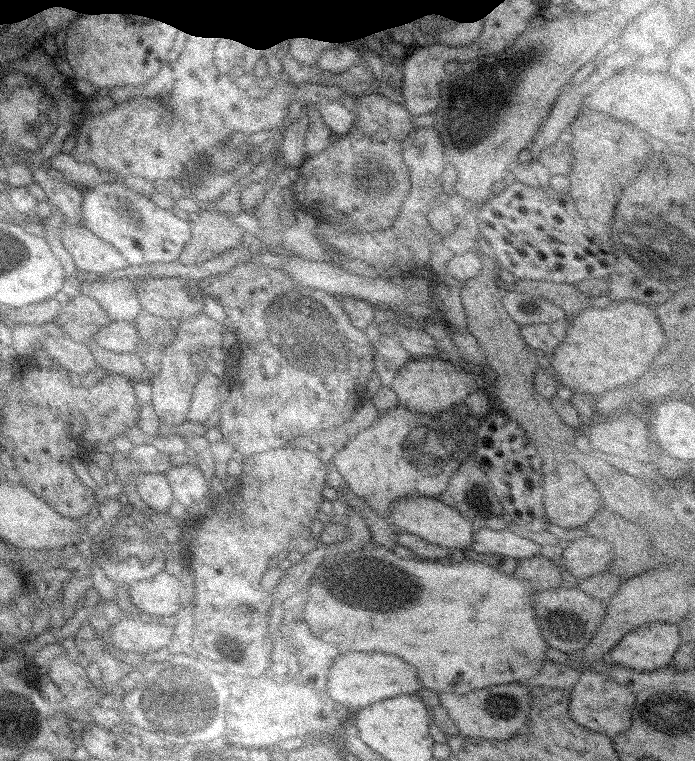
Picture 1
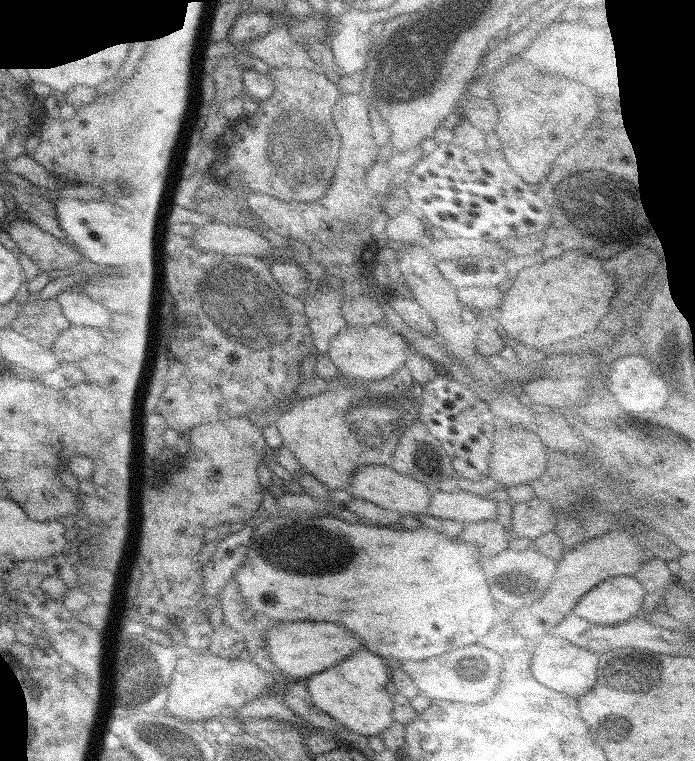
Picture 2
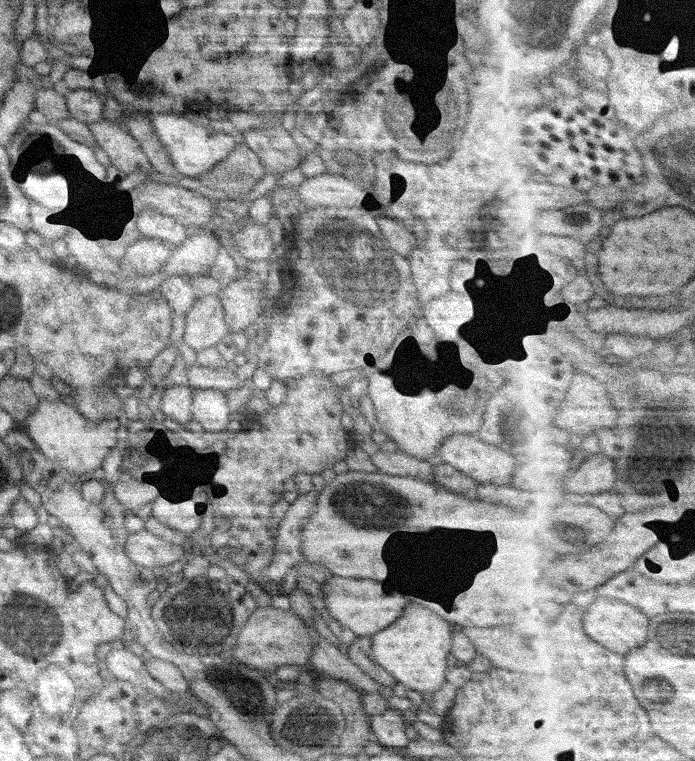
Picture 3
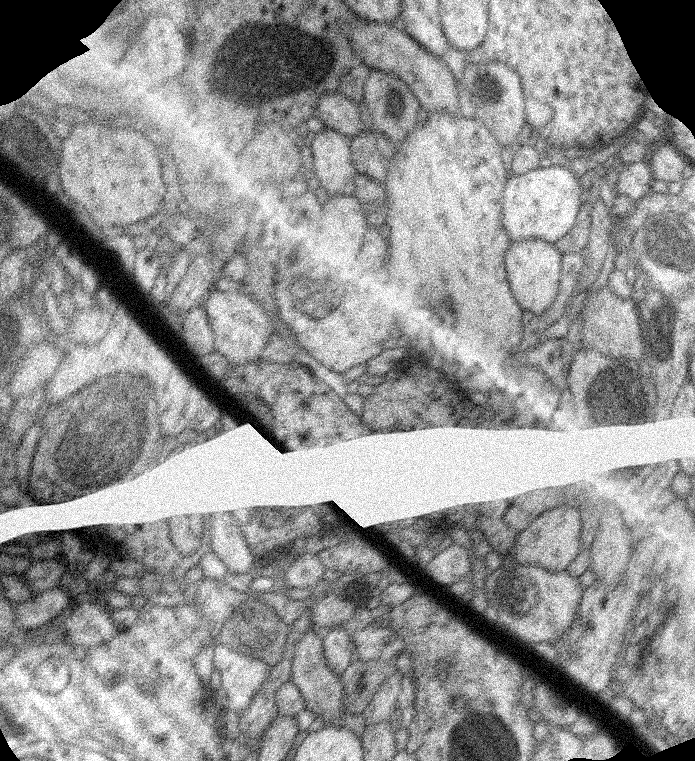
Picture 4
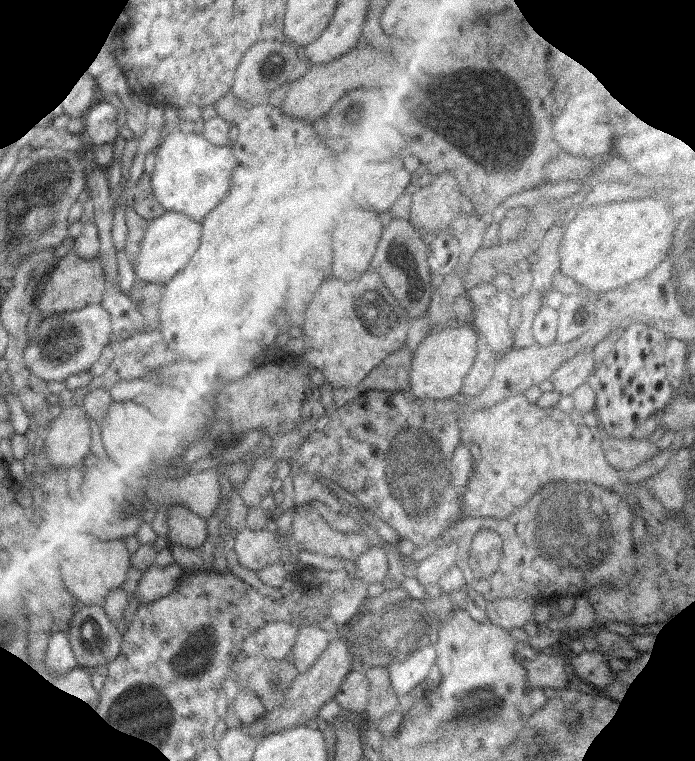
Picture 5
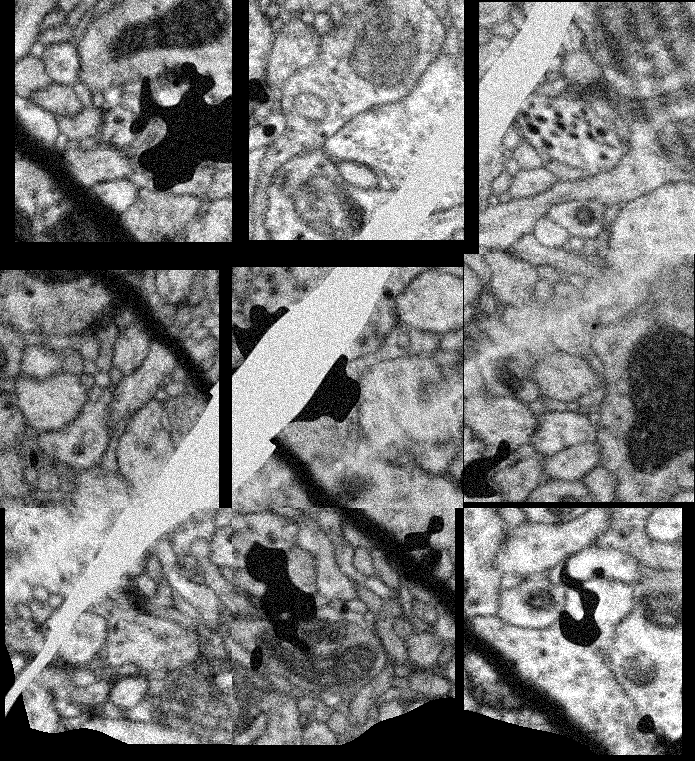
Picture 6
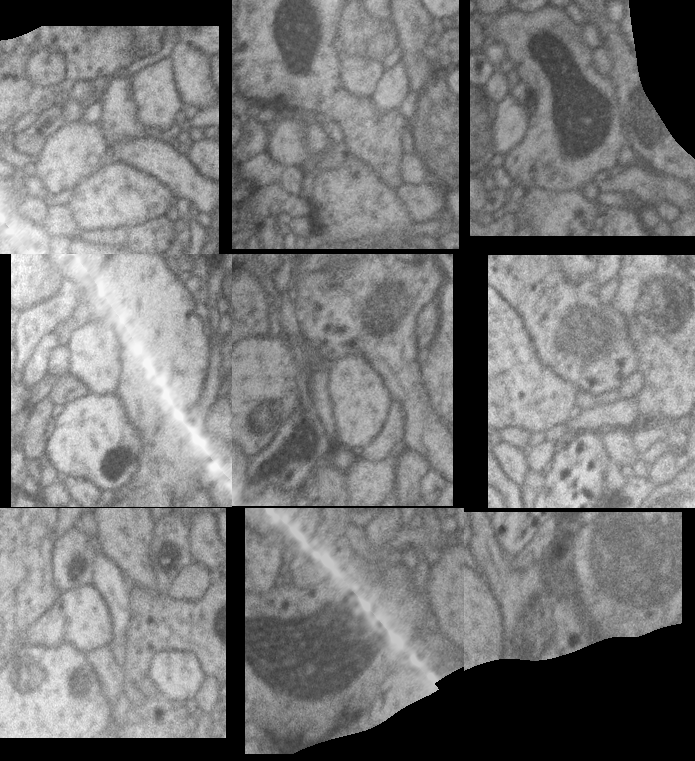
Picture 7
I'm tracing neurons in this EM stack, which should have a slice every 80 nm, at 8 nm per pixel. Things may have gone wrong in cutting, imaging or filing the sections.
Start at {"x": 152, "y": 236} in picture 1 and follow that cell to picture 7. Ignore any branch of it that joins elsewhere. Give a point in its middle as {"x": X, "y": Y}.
{"x": 512, "y": 118}

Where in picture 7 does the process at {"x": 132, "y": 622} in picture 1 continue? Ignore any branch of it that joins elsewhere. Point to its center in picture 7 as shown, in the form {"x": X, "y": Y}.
{"x": 74, "y": 152}

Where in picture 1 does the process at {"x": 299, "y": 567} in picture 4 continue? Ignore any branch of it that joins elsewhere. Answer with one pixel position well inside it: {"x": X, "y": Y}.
{"x": 172, "y": 390}

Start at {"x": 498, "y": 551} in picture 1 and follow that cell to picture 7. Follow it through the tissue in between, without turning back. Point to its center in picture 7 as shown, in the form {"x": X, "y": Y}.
{"x": 261, "y": 556}

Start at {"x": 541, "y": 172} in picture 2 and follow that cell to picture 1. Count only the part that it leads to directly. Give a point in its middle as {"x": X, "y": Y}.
{"x": 607, "y": 155}

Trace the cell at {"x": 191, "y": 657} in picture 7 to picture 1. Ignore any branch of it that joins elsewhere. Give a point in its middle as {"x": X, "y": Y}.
{"x": 653, "y": 648}

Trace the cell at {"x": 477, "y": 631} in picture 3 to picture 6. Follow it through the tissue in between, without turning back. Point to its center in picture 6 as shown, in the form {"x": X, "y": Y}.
{"x": 535, "y": 604}

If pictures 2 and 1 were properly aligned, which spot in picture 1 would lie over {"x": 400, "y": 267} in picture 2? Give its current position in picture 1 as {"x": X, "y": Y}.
{"x": 463, "y": 304}

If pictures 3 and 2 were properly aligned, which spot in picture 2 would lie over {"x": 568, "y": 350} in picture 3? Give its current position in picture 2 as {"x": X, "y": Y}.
{"x": 483, "y": 400}

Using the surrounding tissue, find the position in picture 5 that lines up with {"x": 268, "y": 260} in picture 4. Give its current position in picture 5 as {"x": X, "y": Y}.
{"x": 438, "y": 290}

